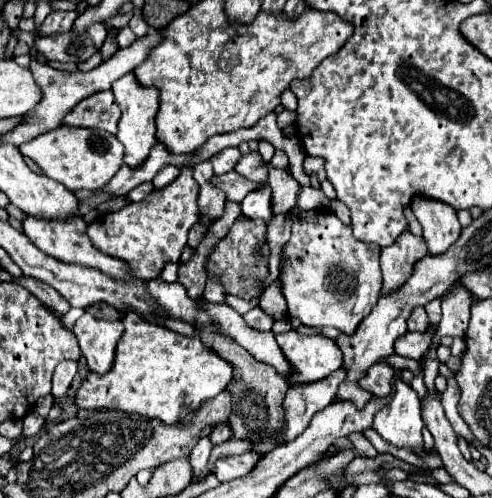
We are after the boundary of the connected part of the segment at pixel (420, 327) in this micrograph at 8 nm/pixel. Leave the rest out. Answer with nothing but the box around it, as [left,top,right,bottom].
[407,307,427,333]

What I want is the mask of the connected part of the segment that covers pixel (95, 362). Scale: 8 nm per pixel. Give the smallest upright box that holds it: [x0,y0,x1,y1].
[73,313,123,373]

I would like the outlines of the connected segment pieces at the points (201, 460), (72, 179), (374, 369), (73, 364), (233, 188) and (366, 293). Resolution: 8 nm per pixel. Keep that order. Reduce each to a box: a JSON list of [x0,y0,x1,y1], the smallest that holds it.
[[191,437,213,481],[19,125,123,191],[359,361,397,397],[53,361,77,397],[213,171,259,203],[279,207,379,331]]

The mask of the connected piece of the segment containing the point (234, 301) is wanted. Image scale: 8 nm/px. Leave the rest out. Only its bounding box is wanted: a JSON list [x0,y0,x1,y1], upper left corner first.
[225,294,259,315]

